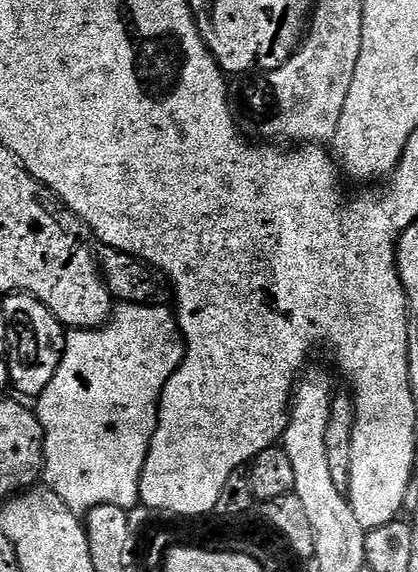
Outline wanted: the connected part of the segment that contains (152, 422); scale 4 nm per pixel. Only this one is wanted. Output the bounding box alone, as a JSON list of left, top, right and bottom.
[34,304,184,515]

